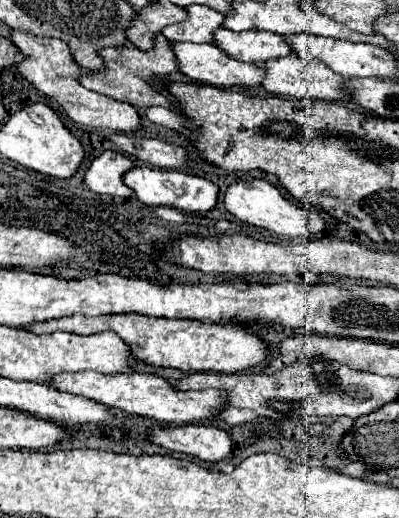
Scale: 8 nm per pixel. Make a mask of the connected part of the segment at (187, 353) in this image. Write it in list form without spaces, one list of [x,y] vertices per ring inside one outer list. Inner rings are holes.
[[[74,314],[60,320],[48,320],[42,324],[26,326],[36,334],[52,332],[72,332],[72,334],[96,334],[102,330],[112,330],[120,338],[128,340],[136,358],[154,366],[178,368],[184,372],[244,372],[256,368],[270,358],[270,346],[246,328],[236,328],[228,324],[212,324],[200,320],[168,320],[152,318],[144,314],[112,314],[112,316],[84,316]]]

